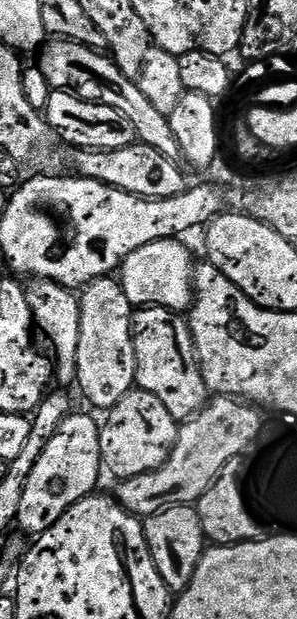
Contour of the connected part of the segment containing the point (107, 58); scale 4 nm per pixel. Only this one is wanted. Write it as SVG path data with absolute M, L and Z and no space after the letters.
M52 38L38 55L37 66L41 73L45 73L45 81L49 81L51 88L56 91L74 91L77 97L81 97L81 101L109 105L109 109L125 113L125 117L129 117L133 124L138 142L157 149L157 153L165 153L165 157L169 157L169 161L174 163L183 159L181 145L177 145L177 137L173 137L170 118L156 110L156 106L145 97L136 80L125 77L125 73L117 69L110 54L94 47L86 47L84 43L74 43L72 39Z

